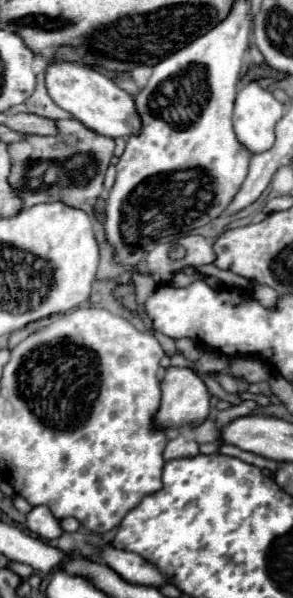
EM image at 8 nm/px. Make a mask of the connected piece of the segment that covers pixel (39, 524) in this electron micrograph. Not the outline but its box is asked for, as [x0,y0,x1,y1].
[25,505,63,539]

